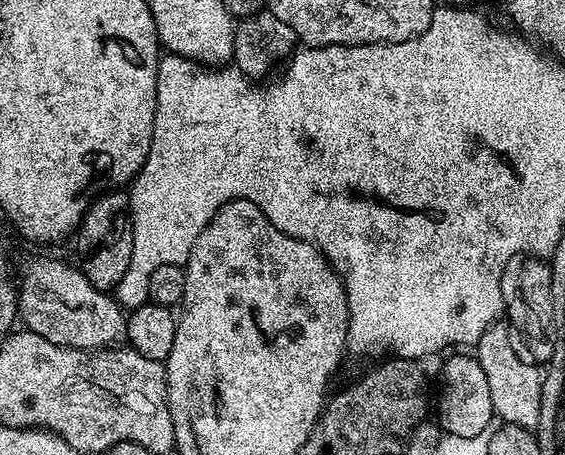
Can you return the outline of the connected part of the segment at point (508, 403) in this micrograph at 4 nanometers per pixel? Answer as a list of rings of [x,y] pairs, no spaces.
[[[500,321],[493,323],[474,344],[474,356],[486,373],[495,418],[516,426],[536,428],[542,413],[542,371],[537,364],[522,361],[522,357],[514,353],[509,328]]]

